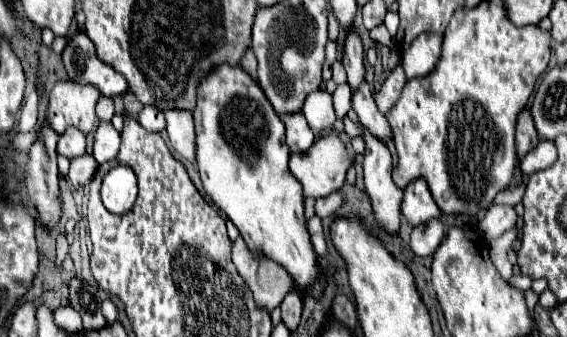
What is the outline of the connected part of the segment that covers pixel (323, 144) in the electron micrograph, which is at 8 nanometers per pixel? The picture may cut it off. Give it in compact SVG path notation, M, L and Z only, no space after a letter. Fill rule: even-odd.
M328 133L328 135L320 137L320 139L316 139L308 153L292 153L290 171L302 183L304 197L322 199L322 197L334 193L334 191L342 189L342 185L346 181L346 171L352 165L352 161L354 159L348 155L344 143L334 133Z

